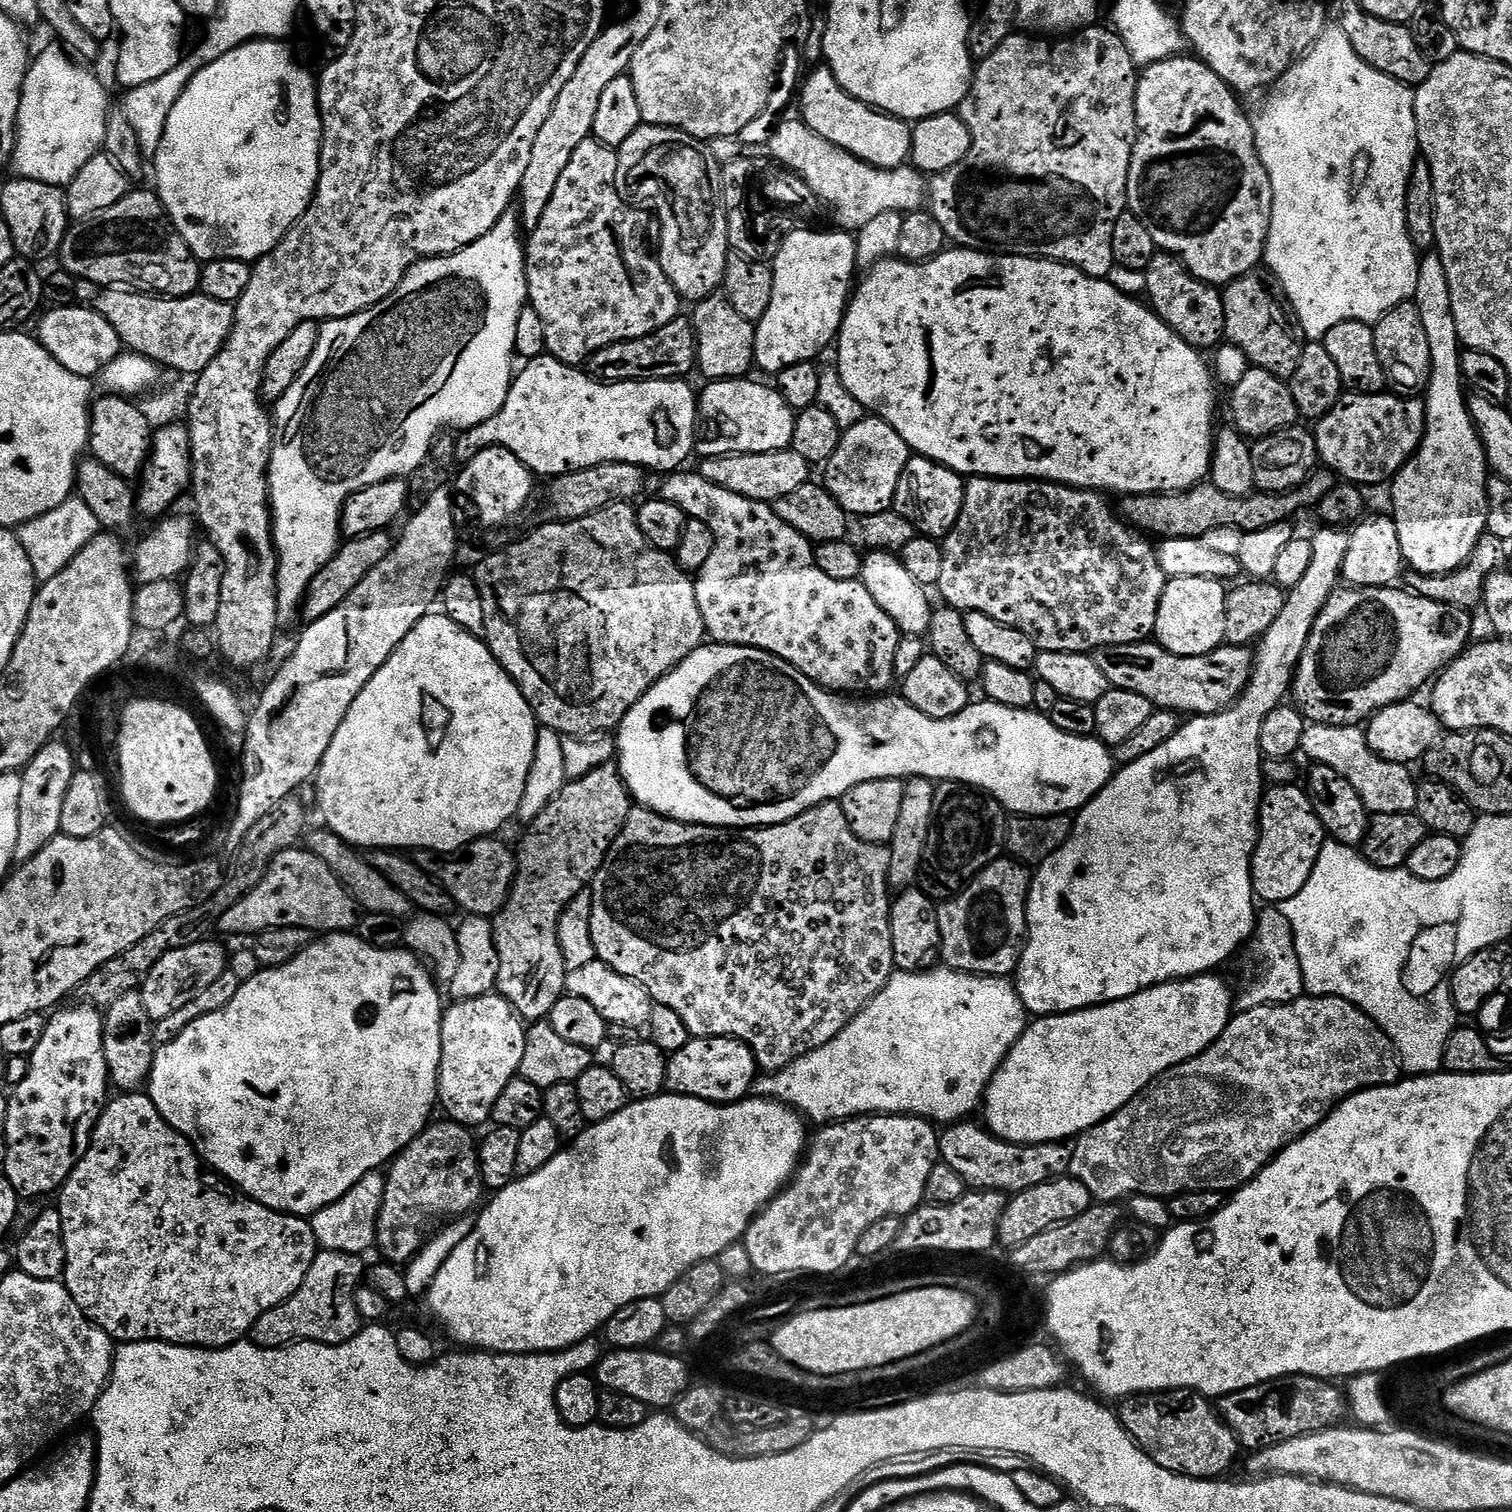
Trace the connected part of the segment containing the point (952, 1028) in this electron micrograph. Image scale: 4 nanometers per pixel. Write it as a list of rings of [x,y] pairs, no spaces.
[[[939,967],[929,972],[893,971],[883,990],[849,1020],[835,1038],[775,1074],[757,1075],[751,1095],[765,1100],[777,1099],[795,1108],[811,1123],[813,1120],[816,1126],[869,1114],[919,1116],[940,1126],[971,1117],[968,1115],[981,1107],[988,1083],[1000,1069],[1000,1063],[1028,1027],[1030,1013],[1024,1009],[1011,979],[973,976],[971,972]]]

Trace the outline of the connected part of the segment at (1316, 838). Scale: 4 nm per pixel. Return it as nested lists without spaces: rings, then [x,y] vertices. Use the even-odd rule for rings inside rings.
[[[1296,784],[1269,787],[1260,801],[1258,835],[1256,847],[1252,850],[1253,893],[1265,905],[1279,906],[1294,898],[1294,894],[1306,886],[1306,878],[1310,878],[1314,870],[1325,836],[1303,787]]]

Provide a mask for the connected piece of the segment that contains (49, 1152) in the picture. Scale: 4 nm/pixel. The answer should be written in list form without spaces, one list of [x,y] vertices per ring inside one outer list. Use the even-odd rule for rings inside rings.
[[[91,1006],[75,1007],[61,1007],[47,1017],[46,1034],[42,1034],[38,1050],[34,1050],[29,1059],[29,1073],[22,1082],[11,1089],[8,1096],[8,1149],[2,1162],[2,1175],[8,1179],[10,1186],[14,1186],[21,1198],[48,1198],[51,1192],[52,1195],[59,1193],[74,1166],[78,1166],[78,1162],[92,1144],[96,1123],[110,1099],[110,1081],[104,1053],[104,1018],[101,1009]]]

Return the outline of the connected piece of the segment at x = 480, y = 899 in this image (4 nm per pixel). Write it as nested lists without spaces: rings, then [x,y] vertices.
[[[485,838],[470,842],[457,852],[417,851],[414,862],[427,876],[438,881],[452,895],[453,905],[469,916],[495,917],[504,909],[512,880],[516,876],[516,858],[500,838]]]

